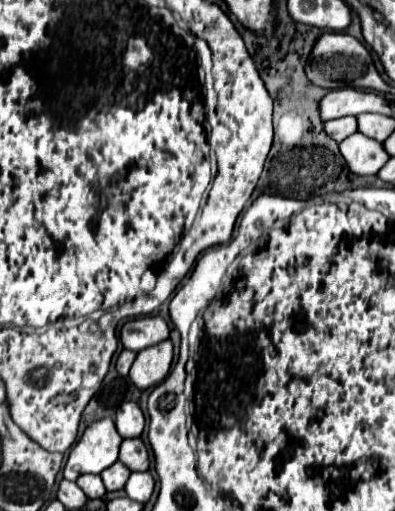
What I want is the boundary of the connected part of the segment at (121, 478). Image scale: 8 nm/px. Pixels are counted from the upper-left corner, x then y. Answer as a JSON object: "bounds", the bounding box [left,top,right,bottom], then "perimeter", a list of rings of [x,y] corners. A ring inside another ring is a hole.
{"bounds":[101,461,131,491],"perimeter":[[[117,461],[115,465],[111,465],[111,469],[105,469],[101,473],[101,479],[103,479],[107,491],[119,491],[125,487],[129,475],[131,475],[131,471],[121,461]]]}

